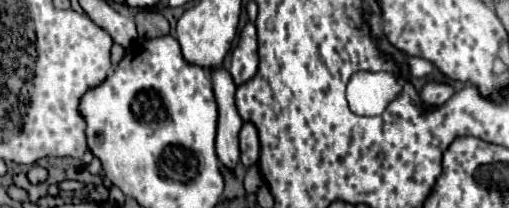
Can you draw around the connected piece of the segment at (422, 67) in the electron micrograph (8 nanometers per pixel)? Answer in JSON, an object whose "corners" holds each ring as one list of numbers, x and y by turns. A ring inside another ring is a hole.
{"corners":[[408,57,408,59,406,59,406,65,408,65,412,77,426,77,428,73,434,71,432,63,430,63,430,61,424,61,424,59,420,59,420,57]]}

